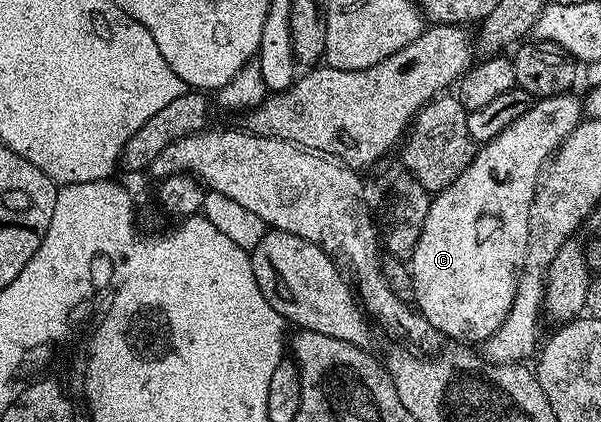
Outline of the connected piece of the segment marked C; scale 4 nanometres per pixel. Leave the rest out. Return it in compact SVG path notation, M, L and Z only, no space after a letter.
M562 92L558 96L544 96L535 99L531 103L530 109L524 114L520 114L520 118L516 118L516 122L512 122L512 126L508 126L503 132L496 134L496 138L492 138L475 151L472 162L463 170L460 178L456 178L456 182L449 184L446 189L437 193L431 199L428 218L424 218L424 226L420 230L420 238L416 242L413 252L408 257L408 267L412 274L412 286L414 287L413 303L418 311L422 313L423 318L443 337L451 336L454 339L451 341L454 342L474 342L470 340L485 342L504 322L504 318L514 301L516 286L518 285L518 274L522 270L524 254L528 250L528 218L532 210L534 195L538 189L538 182L550 157L558 151L558 148L564 142L564 138L568 138L568 134L572 134L572 130L582 119L584 119L583 101L579 97L577 100L574 94L570 92Z

